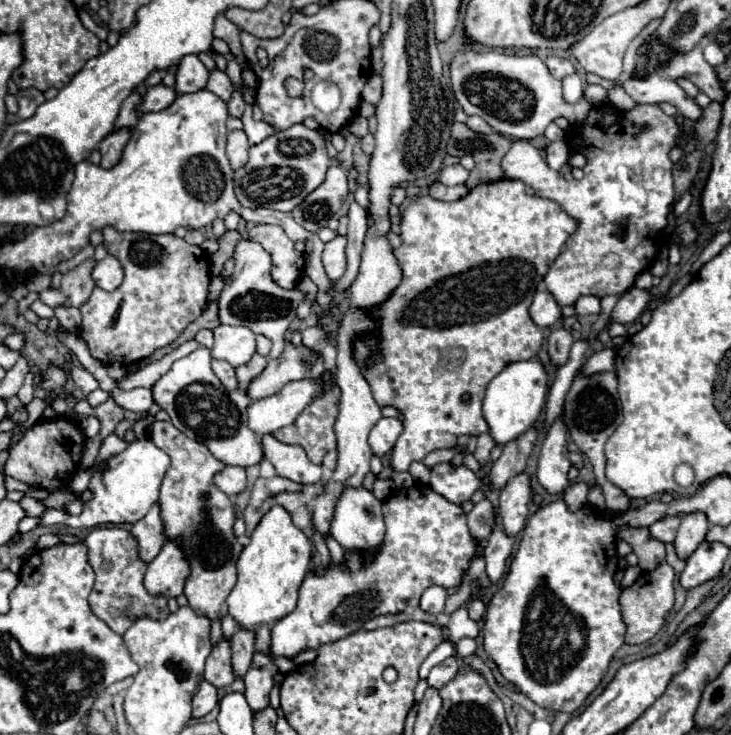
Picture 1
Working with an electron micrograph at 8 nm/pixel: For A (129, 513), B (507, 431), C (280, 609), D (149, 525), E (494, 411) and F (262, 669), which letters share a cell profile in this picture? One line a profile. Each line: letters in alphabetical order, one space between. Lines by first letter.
A
B E
C
D
F

